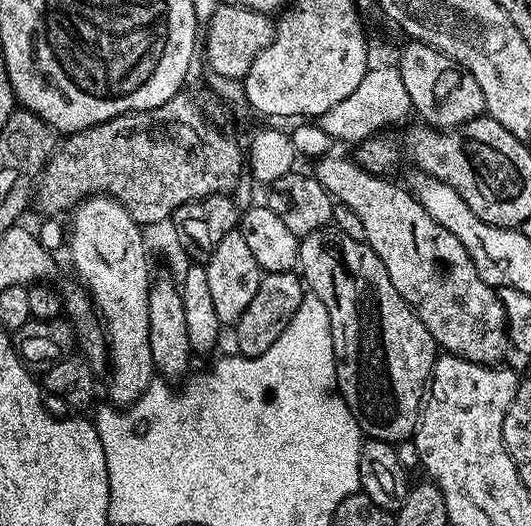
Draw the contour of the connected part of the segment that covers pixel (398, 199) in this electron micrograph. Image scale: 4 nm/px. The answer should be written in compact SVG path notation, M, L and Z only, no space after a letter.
M321 156L316 159L317 167L311 170L313 177L323 184L323 188L340 205L351 208L359 220L363 220L365 241L383 260L383 268L387 268L387 276L391 284L395 284L395 292L403 296L403 300L414 313L419 316L421 323L431 332L438 347L444 353L454 354L458 358L467 359L469 362L496 365L504 358L505 353L510 353L511 343L505 321L505 309L501 303L500 293L494 287L488 286L479 276L467 248L459 244L443 224L439 224L417 202L417 197L408 189L388 182L388 177L373 174L366 170L360 162L349 158L333 158L334 156Z

